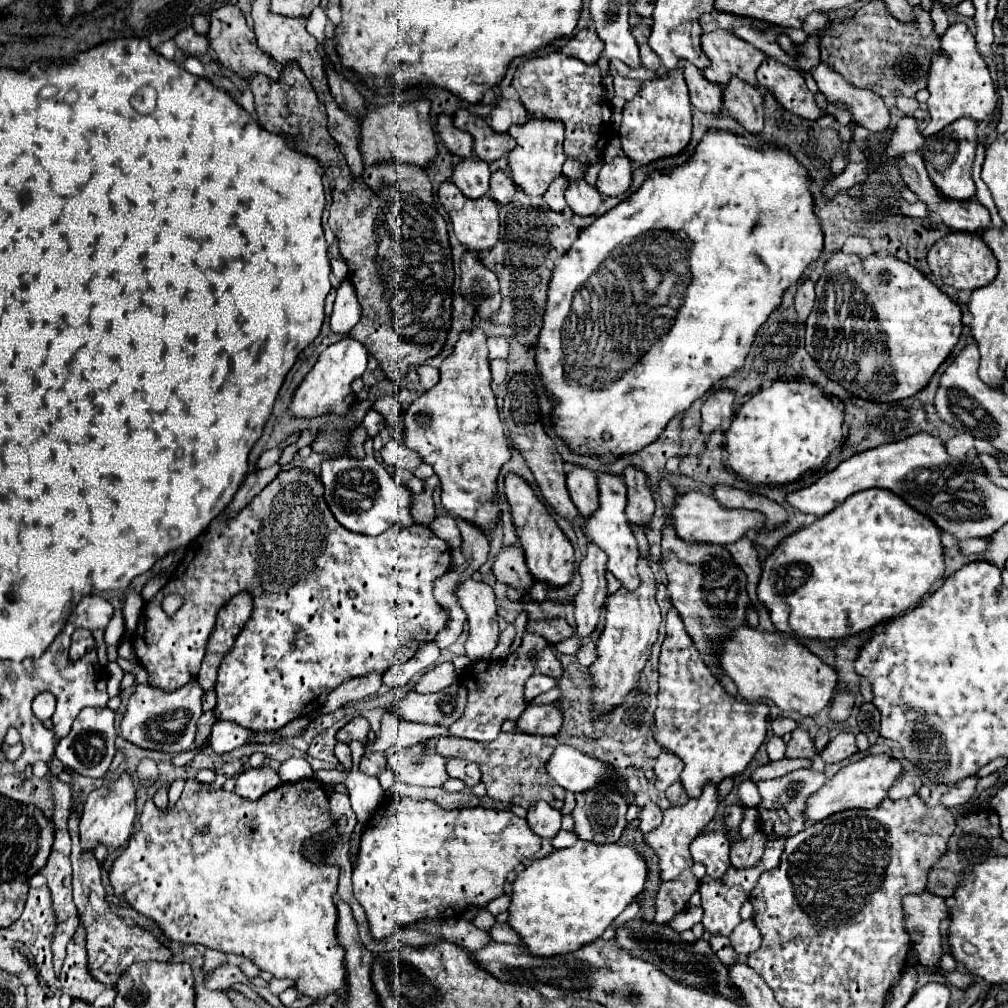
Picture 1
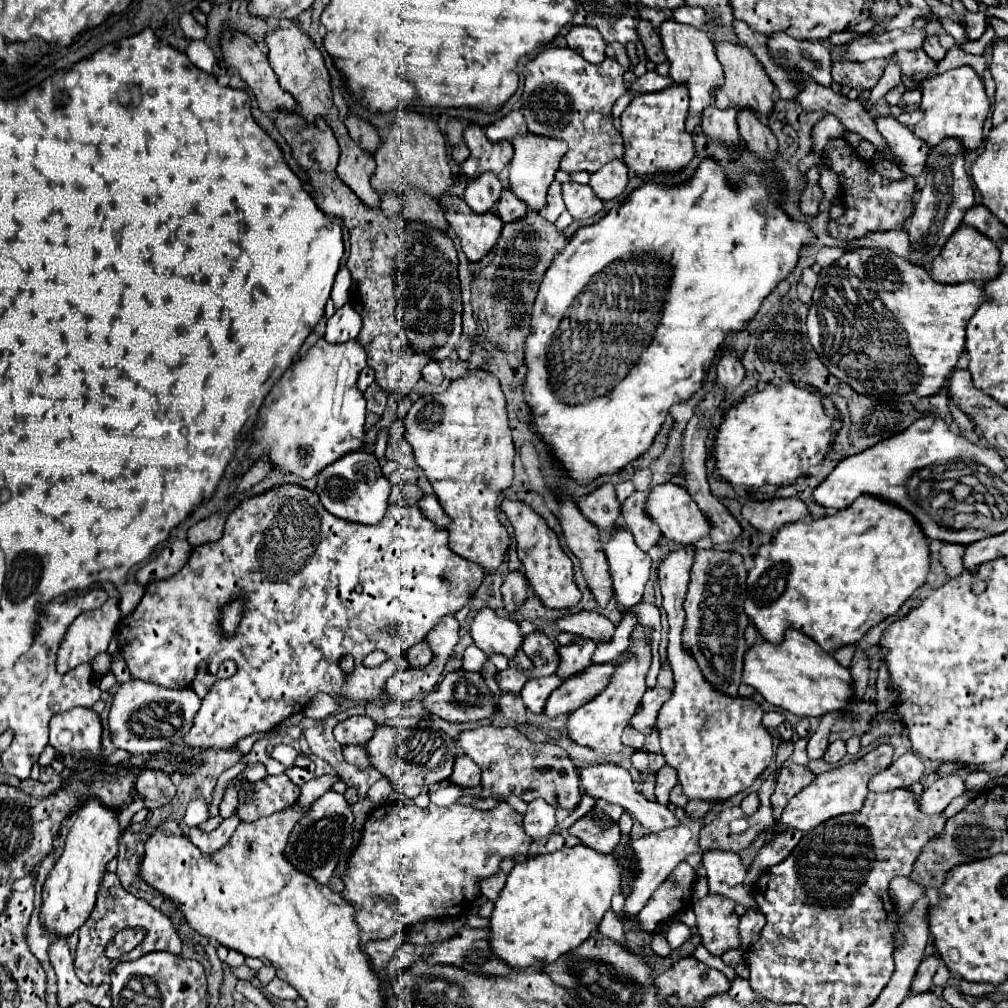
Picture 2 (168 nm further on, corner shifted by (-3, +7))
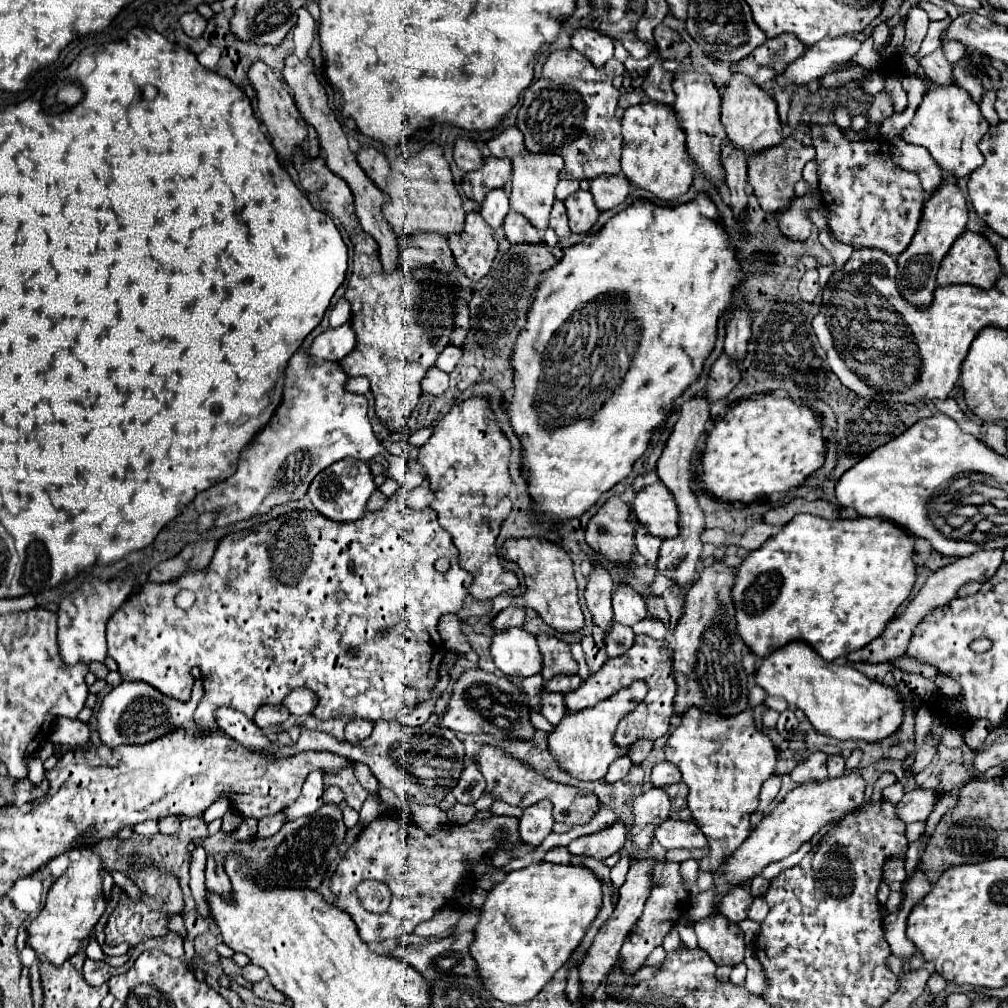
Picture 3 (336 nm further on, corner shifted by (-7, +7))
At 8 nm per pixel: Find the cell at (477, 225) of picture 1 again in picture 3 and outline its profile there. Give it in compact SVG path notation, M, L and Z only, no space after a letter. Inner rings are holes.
M479 212L467 214L463 234L449 236L449 248L453 252L457 268L471 278L473 282L481 280L497 254L497 240L493 238L493 230L481 218Z

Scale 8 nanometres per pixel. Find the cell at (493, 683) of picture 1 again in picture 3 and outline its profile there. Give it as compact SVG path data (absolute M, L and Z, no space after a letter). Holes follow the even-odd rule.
M539 634L537 644L543 654L543 672L541 674L545 682L557 674L577 674L577 662L571 654L569 644L549 634Z

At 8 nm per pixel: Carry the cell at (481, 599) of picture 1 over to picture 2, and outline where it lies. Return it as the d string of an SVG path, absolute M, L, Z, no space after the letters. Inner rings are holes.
M481 608L471 622L471 638L477 648L481 648L487 656L493 652L501 652L511 658L523 642L523 634L519 632L517 622L509 618L499 618L493 608Z

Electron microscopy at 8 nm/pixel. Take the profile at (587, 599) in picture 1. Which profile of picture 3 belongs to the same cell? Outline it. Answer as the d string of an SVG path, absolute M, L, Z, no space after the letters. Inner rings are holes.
M575 674L575 676L555 676L551 678L549 682L545 682L545 690L551 690L551 692L559 692L559 694L567 694L567 692L573 692L581 686L581 678Z

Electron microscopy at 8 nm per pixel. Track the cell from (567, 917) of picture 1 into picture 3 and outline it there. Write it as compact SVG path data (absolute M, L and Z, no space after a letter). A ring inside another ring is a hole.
M539 862L539 864L531 864L523 870L515 870L515 872L509 872L505 876L503 882L499 882L487 896L485 904L481 906L481 918L477 922L477 926L473 928L473 934L475 934L475 940L473 940L473 946L471 946L471 958L475 960L477 964L477 976L481 978L483 986L493 994L493 998L505 1002L505 1004L523 1004L523 1002L529 1002L531 998L537 996L537 992L553 978L553 974L569 960L569 956L575 952L575 948L579 946L581 938L585 936L587 928L591 926L591 922L595 920L597 912L599 912L599 906L601 906L601 882L599 878L589 870L589 868L579 868L579 866L571 866L571 864L565 864L565 866L559 866L559 864L547 864L547 862Z

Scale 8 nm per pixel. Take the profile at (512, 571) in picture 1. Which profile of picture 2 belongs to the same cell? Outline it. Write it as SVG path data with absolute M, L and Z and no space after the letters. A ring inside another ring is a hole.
M519 570L507 572L501 592L503 592L503 600L505 600L505 610L509 614L513 614L529 594L529 582L525 582L525 574Z

